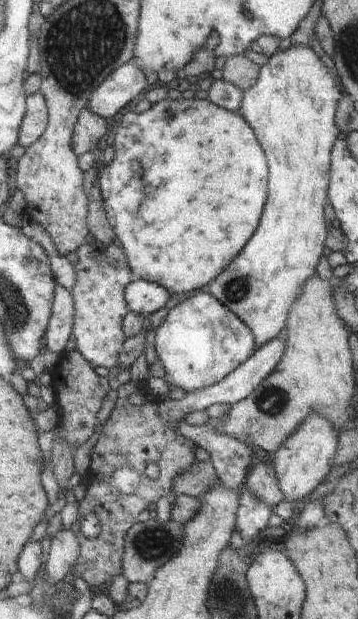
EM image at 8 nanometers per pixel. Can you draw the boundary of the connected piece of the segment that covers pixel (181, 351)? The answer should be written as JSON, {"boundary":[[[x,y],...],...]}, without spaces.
{"boundary":[[[208,291],[195,293],[192,297],[187,297],[187,299],[170,309],[167,319],[155,332],[156,354],[163,363],[165,381],[169,383],[172,390],[175,387],[181,387],[186,395],[199,392],[223,380],[225,376],[231,375],[256,351],[256,337],[250,330],[249,325],[241,321],[237,314],[225,307],[221,301]]]}

